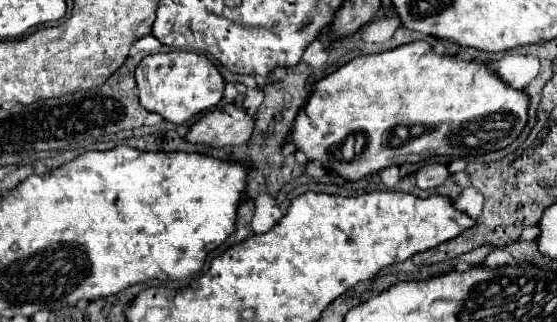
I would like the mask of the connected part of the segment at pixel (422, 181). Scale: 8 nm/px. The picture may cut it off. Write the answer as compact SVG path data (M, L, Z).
M427 163L415 173L415 185L419 189L433 189L449 177L449 171L441 163Z

